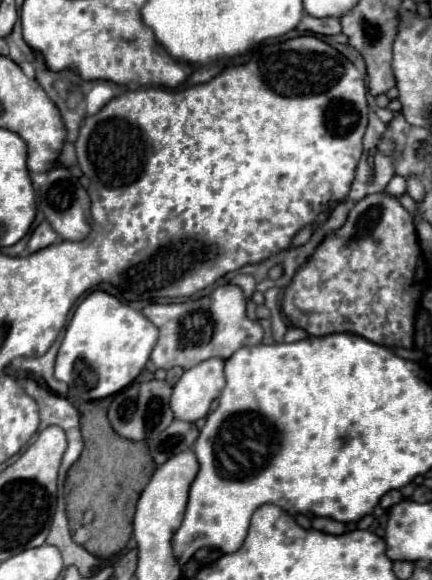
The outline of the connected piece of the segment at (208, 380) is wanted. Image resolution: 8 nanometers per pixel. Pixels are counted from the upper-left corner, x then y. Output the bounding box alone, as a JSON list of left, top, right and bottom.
[170,358,226,422]

